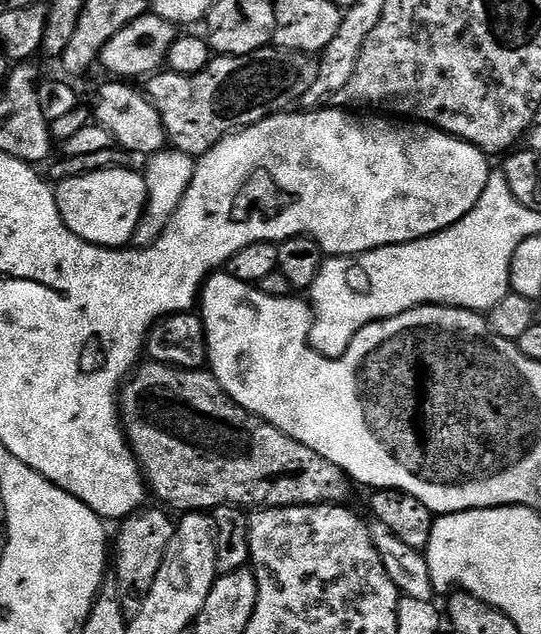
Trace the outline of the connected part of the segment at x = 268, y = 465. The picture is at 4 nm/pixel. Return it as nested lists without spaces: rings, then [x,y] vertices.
[[[147,361],[135,369],[132,377],[125,383],[124,393],[120,398],[120,410],[124,415],[124,429],[128,439],[128,445],[138,457],[138,464],[142,468],[142,473],[146,480],[149,493],[159,498],[163,507],[177,512],[213,512],[219,506],[240,506],[243,508],[273,508],[275,506],[324,506],[327,504],[342,504],[350,494],[352,483],[348,475],[336,464],[324,460],[312,448],[292,440],[284,432],[280,432],[272,424],[268,424],[262,418],[257,418],[255,414],[249,414],[242,406],[236,405],[224,392],[222,385],[214,379],[213,373],[205,369],[200,370],[179,370],[177,366],[168,366],[165,362]]]

